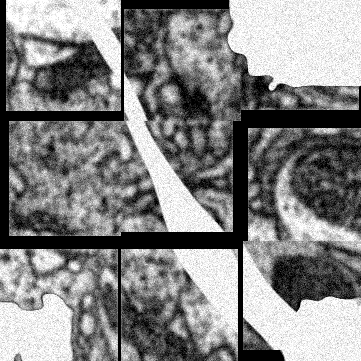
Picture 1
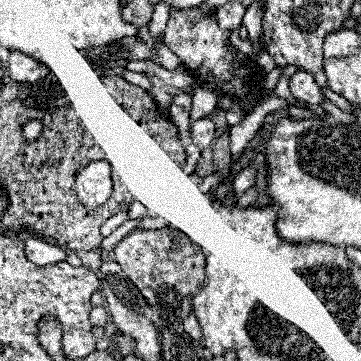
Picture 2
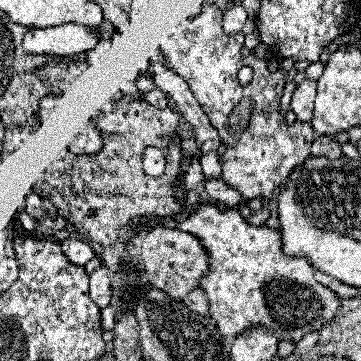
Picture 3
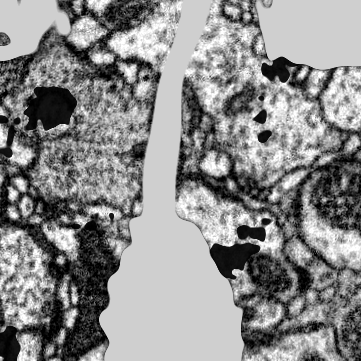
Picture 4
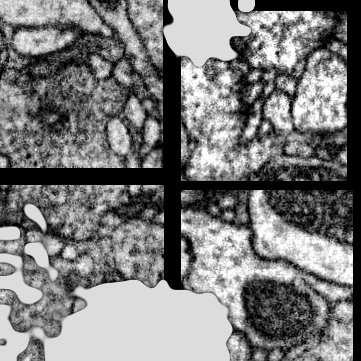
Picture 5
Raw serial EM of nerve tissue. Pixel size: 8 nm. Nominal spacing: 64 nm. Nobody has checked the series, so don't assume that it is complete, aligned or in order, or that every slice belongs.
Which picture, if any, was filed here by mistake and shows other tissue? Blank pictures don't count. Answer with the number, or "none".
none

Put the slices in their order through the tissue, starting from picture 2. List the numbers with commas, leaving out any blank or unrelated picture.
2, 1, 5, 3, 4

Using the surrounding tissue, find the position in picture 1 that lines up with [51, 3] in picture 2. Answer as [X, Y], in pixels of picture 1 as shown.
[40, 7]

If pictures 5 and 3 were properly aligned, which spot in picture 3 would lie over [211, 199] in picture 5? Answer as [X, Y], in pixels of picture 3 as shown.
[238, 205]

